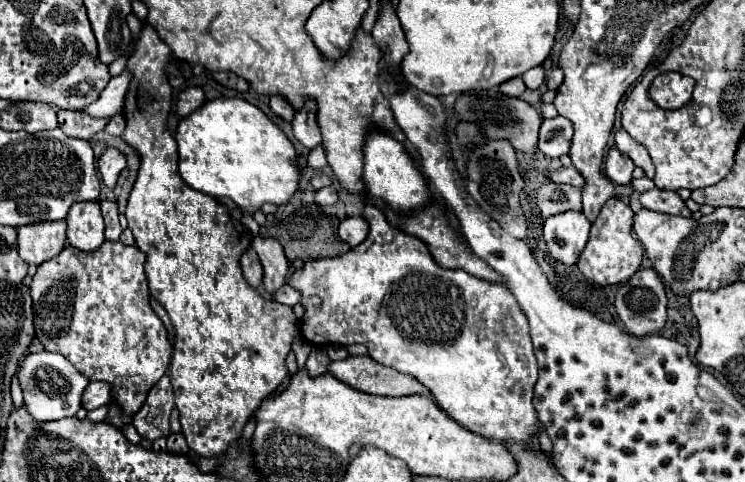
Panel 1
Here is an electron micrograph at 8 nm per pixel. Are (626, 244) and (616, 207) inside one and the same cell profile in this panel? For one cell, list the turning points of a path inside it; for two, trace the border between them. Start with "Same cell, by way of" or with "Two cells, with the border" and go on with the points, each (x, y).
Same cell, by way of (618, 236)

